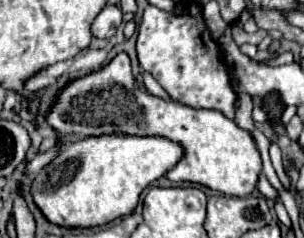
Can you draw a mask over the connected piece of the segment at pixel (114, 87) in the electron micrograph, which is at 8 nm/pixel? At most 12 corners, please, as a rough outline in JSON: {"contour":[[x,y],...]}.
{"contour":[[129,57],[65,87],[47,121],[71,135],[159,135],[167,173],[247,197],[263,169],[221,111],[151,97]]}

